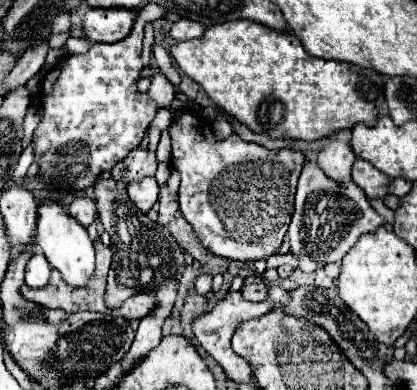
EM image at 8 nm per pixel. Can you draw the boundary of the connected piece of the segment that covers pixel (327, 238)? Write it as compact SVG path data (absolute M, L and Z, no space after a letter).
M305 162L301 178L299 178L299 186L297 186L297 194L295 194L295 212L291 218L291 226L287 232L289 238L289 252L299 260L299 270L303 272L315 272L319 268L323 268L329 262L341 262L341 258L349 252L349 248L357 242L357 238L365 232L373 232L379 226L383 226L385 220L371 208L365 192L349 182L335 182L331 180L319 166L317 162Z

